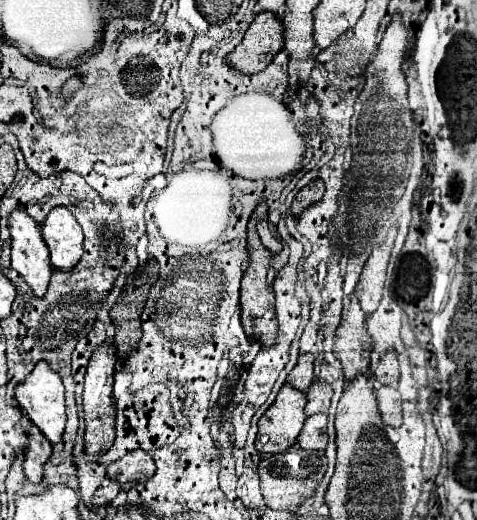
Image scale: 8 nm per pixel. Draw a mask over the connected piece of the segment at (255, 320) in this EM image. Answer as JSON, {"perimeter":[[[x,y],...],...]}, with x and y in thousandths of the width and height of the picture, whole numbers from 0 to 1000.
{"perimeter":[[[545,390],[537,398],[537,406],[528,410],[524,425],[520,425],[520,483],[524,483],[524,510],[520,521],[507,533],[507,556],[503,556],[503,613],[507,613],[507,629],[520,644],[524,656],[541,656],[549,667],[570,667],[579,660],[579,644],[583,644],[583,625],[579,625],[579,602],[574,602],[574,560],[570,560],[570,544],[583,533],[583,525],[600,513],[604,506],[604,487],[570,487],[562,483],[549,463],[545,452],[537,444],[537,429],[545,421],[562,421],[562,398],[553,390]]]}

